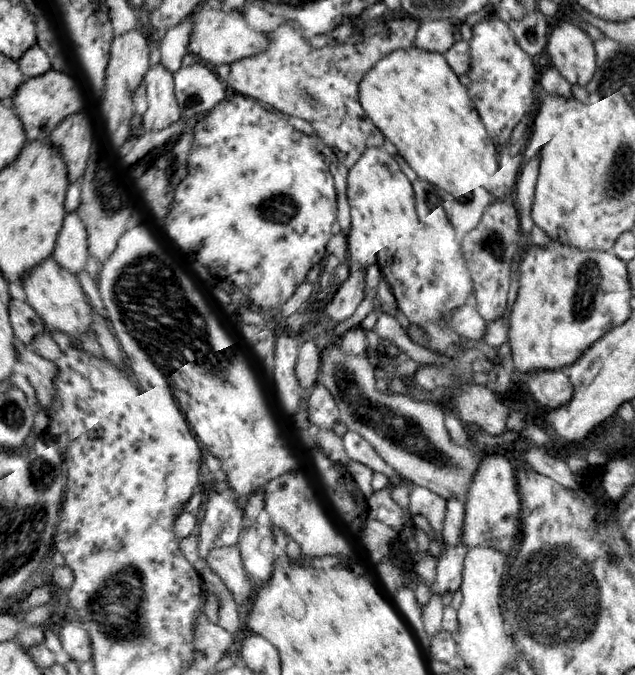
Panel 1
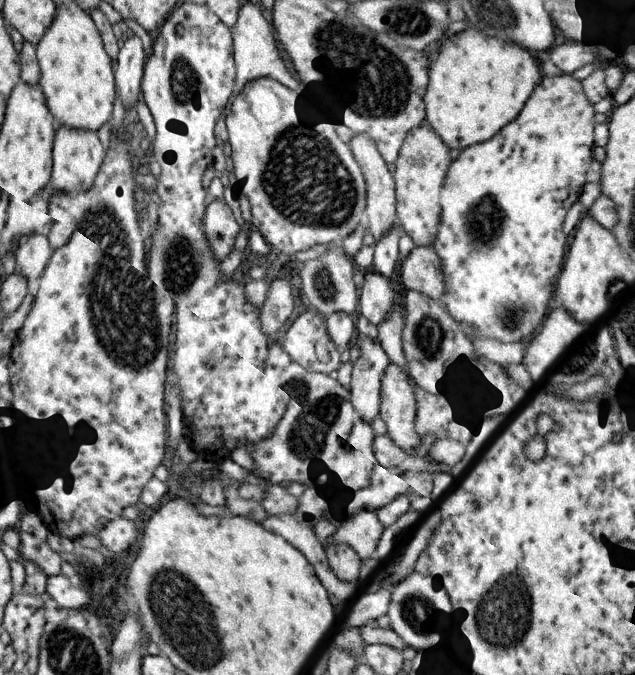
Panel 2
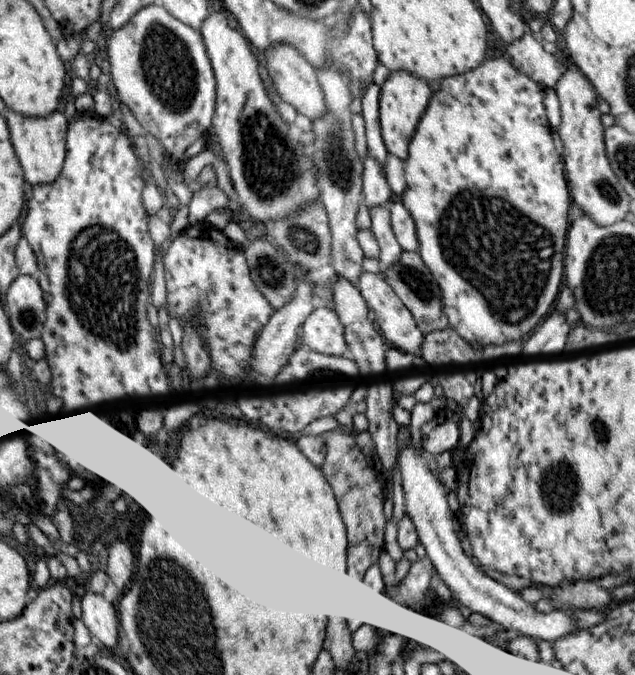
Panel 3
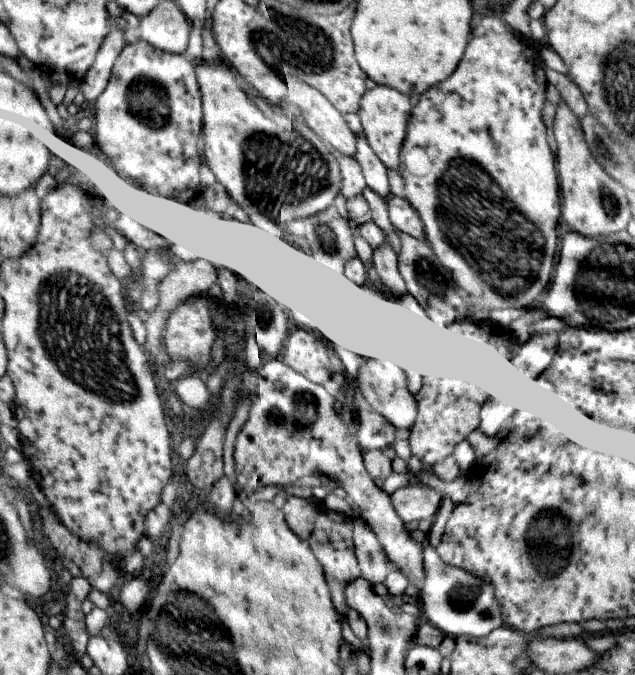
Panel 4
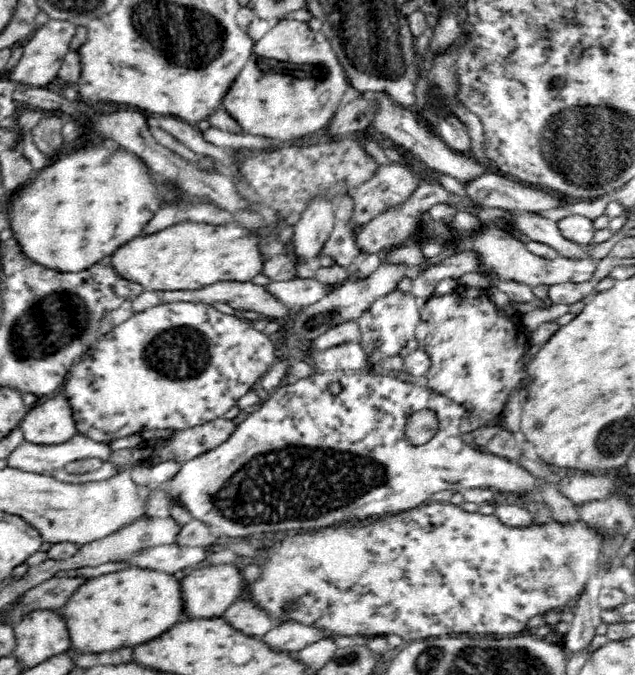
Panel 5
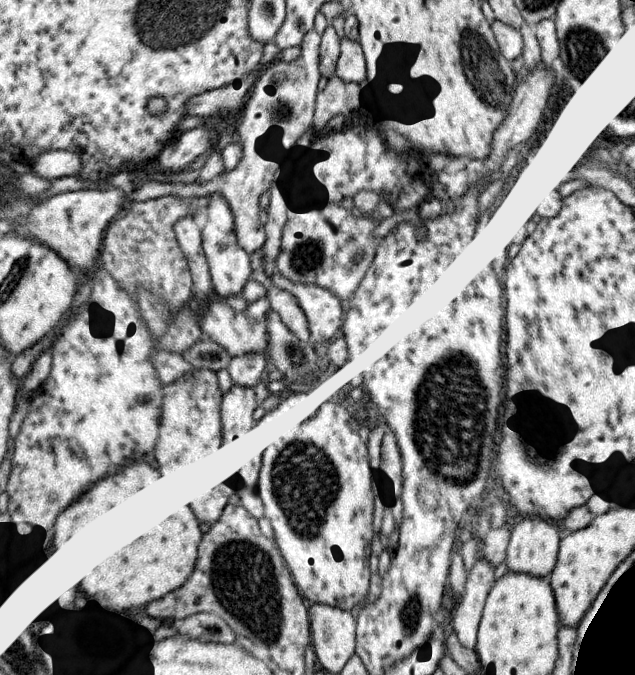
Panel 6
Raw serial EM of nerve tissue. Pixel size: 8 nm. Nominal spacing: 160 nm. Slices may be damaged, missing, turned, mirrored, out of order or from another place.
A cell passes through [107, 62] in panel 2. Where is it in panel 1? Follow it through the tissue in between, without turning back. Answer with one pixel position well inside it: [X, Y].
[24, 209]

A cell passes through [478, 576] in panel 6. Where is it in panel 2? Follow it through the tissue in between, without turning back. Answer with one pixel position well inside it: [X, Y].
[132, 62]

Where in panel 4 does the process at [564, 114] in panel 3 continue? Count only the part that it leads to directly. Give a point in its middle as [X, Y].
[591, 203]

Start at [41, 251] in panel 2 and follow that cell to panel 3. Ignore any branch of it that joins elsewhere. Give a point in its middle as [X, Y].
[3, 255]

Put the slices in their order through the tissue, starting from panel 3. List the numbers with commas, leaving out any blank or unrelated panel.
3, 4, 2, 6, 5, 1

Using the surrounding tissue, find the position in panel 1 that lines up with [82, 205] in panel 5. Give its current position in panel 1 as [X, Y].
[420, 100]

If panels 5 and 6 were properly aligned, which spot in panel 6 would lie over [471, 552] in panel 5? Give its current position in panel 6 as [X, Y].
[569, 257]

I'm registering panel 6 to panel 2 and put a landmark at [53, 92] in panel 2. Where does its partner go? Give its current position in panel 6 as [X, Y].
[541, 635]

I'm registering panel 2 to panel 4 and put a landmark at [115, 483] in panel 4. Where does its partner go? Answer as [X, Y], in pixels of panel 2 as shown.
[103, 434]

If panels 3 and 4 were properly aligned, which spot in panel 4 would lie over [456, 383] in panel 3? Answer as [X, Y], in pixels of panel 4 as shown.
[434, 456]

